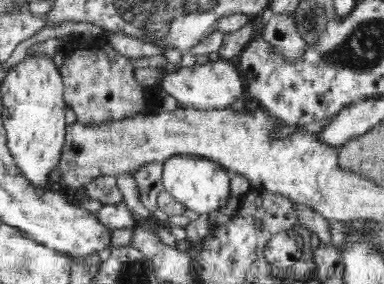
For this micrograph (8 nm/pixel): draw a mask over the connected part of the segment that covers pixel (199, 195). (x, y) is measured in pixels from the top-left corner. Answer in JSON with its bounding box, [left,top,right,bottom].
[163,156,231,213]

